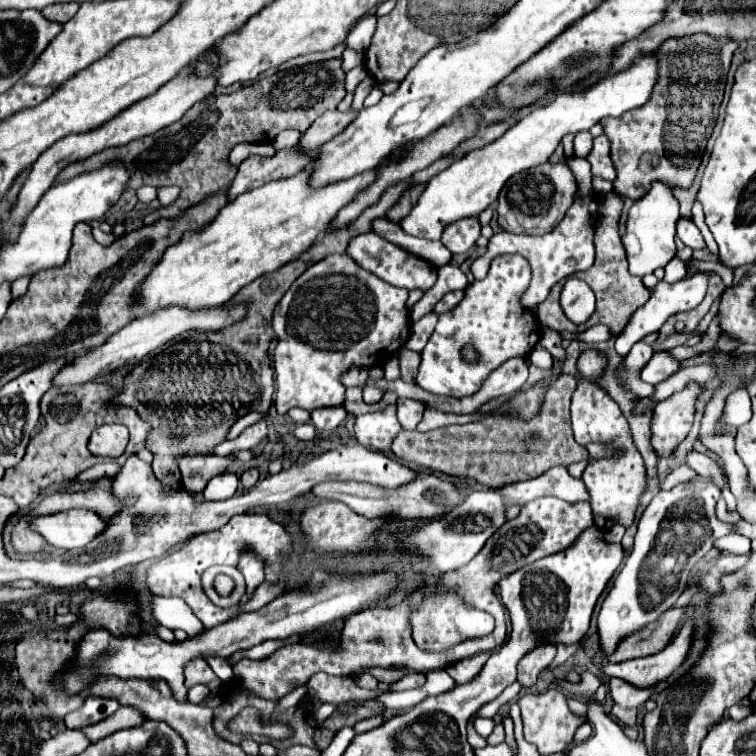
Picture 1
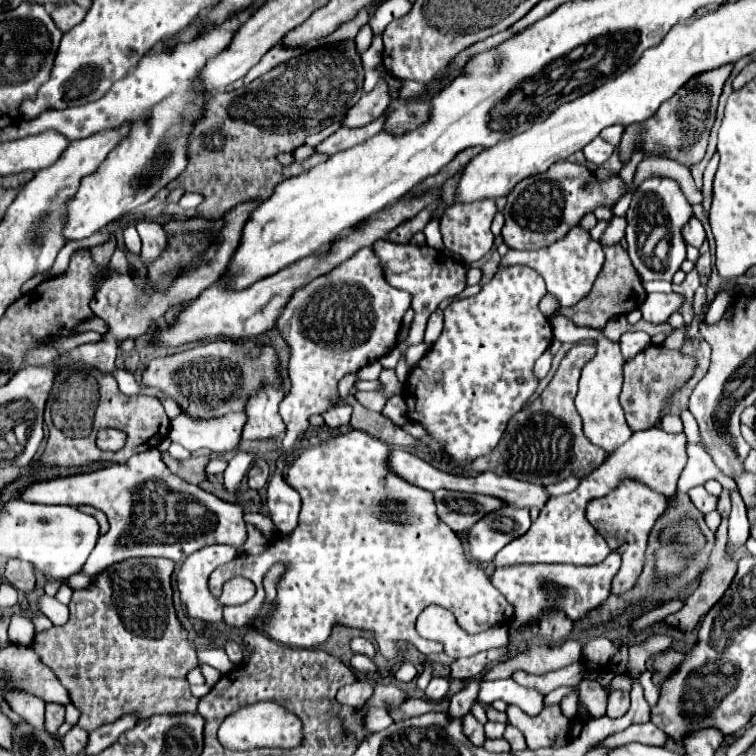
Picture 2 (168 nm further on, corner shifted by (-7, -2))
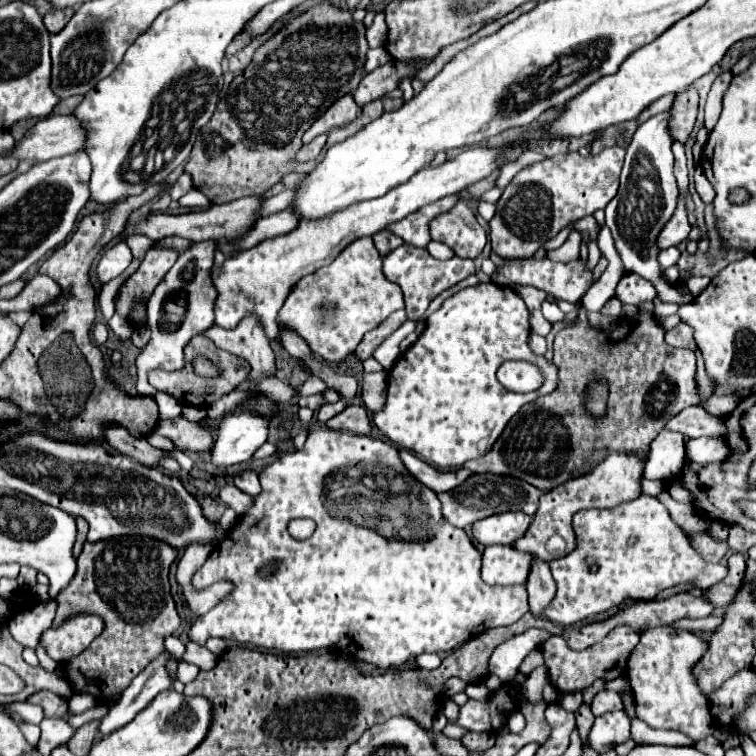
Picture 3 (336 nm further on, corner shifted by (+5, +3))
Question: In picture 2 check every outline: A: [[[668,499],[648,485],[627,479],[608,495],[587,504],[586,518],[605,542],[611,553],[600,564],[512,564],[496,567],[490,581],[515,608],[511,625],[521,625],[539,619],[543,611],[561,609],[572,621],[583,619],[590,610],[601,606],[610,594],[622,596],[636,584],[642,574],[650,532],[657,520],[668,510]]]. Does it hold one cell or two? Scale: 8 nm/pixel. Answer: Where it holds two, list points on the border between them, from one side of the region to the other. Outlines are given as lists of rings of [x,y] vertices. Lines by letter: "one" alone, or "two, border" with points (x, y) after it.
A: two, border (611, 553), (617, 553), (620, 559), (620, 566), (610, 583), (611, 593)

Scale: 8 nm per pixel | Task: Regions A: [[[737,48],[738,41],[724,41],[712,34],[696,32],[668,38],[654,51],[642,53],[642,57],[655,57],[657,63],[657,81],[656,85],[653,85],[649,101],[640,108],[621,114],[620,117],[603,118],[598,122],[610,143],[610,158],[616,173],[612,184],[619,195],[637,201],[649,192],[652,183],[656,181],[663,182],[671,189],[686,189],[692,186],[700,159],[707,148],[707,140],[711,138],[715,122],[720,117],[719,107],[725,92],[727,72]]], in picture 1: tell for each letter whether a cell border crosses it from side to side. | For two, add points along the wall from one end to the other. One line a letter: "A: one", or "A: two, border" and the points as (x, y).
A: one

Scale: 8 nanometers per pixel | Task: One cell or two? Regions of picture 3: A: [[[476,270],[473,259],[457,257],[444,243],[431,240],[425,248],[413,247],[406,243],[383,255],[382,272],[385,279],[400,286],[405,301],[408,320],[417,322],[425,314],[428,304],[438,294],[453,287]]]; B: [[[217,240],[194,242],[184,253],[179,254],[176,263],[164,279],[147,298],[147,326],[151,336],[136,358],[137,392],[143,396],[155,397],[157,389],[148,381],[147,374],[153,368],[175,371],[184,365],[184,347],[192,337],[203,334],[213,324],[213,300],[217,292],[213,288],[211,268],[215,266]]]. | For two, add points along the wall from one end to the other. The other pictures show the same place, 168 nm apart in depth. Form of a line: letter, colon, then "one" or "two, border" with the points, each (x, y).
A: two, border (425, 247), (438, 259), (449, 258), (455, 254)
B: one

